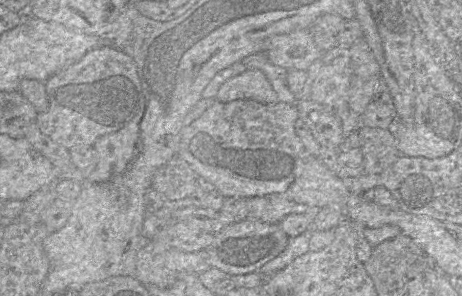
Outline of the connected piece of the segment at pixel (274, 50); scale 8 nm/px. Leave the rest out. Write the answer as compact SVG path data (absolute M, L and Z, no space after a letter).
M309 28L274 35L263 43L269 61L288 71L314 69L322 51L316 46Z

